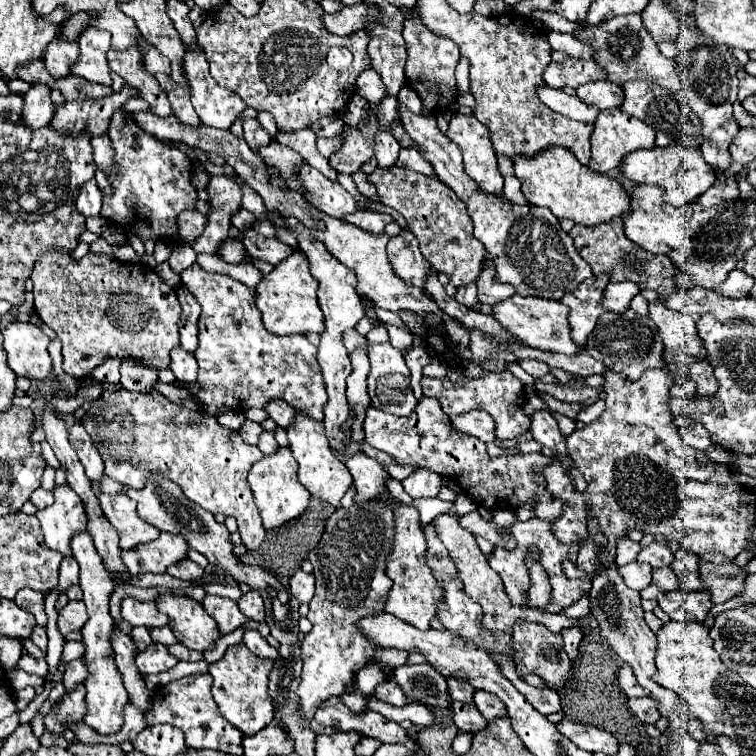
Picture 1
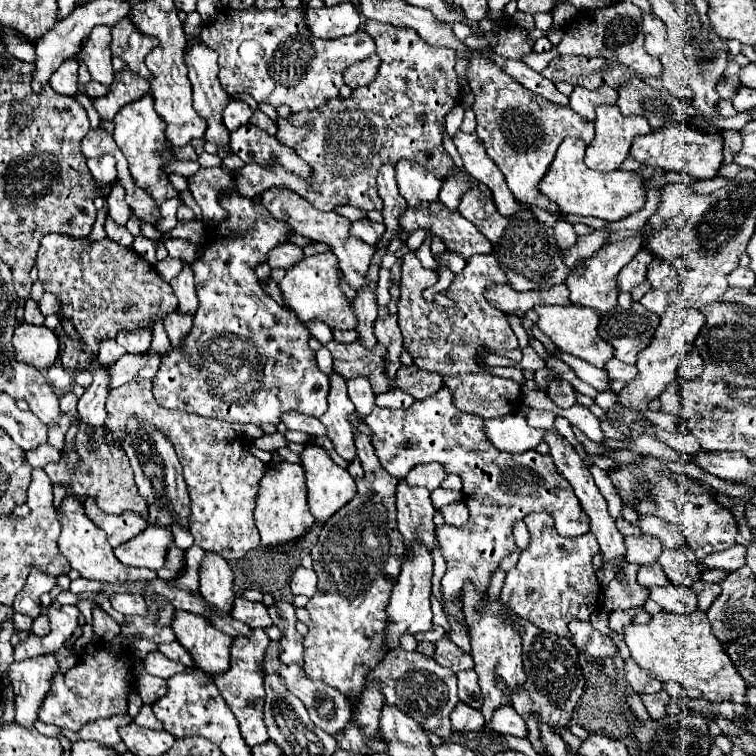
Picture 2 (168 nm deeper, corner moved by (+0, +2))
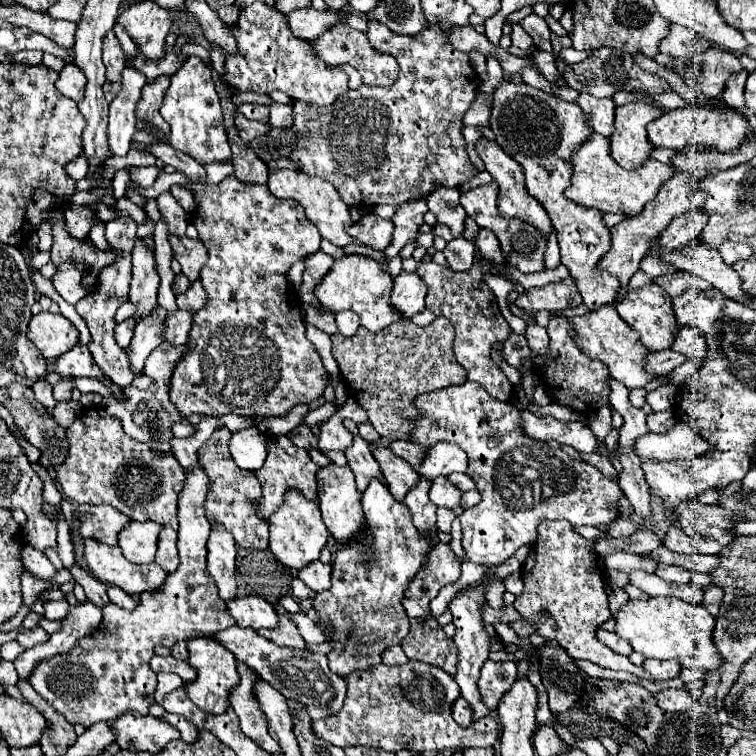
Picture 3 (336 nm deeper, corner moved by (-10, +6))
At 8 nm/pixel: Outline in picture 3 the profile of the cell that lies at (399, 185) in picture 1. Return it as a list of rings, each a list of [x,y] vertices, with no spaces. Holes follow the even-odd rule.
[[[481,229],[479,231],[479,235],[477,235],[477,247],[479,247],[481,255],[487,261],[495,261],[495,263],[503,263],[505,261],[503,253],[501,253],[501,247],[499,247],[499,241],[497,241],[497,237],[489,229]]]

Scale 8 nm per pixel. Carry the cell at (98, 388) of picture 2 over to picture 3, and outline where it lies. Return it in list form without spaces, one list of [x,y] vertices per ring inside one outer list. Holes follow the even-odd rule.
[[[159,305],[159,309],[151,313],[151,317],[143,317],[143,321],[137,323],[127,355],[133,369],[143,369],[143,363],[149,357],[149,353],[163,343],[165,321],[167,321],[167,309]]]

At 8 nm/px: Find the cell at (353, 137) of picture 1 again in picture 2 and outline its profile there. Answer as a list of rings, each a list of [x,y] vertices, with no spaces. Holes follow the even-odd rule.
[[[367,21],[363,27],[377,43],[377,57],[381,59],[379,71],[375,75],[375,81],[357,87],[353,91],[351,99],[331,99],[329,105],[321,111],[305,111],[305,113],[293,113],[291,119],[279,119],[277,121],[277,139],[283,141],[285,145],[293,147],[301,159],[305,159],[311,169],[315,171],[315,177],[311,183],[299,179],[297,175],[285,171],[283,167],[273,167],[265,169],[261,165],[245,165],[241,169],[235,169],[229,173],[225,167],[211,167],[211,169],[199,169],[197,175],[189,179],[189,191],[193,193],[197,205],[203,211],[203,223],[205,227],[217,225],[221,217],[225,217],[225,209],[221,209],[221,189],[241,189],[245,197],[255,197],[263,193],[265,189],[271,189],[275,185],[285,185],[305,197],[313,207],[321,211],[333,211],[339,203],[349,203],[365,211],[373,209],[383,209],[383,201],[377,195],[377,183],[375,177],[379,173],[379,167],[383,163],[397,163],[399,159],[413,159],[421,163],[425,169],[429,169],[435,177],[445,179],[453,167],[453,159],[449,153],[443,149],[443,127],[445,127],[445,115],[459,103],[459,83],[457,83],[457,73],[453,69],[457,53],[453,49],[441,49],[433,47],[427,41],[421,41],[417,37],[415,29],[401,29],[393,27],[389,23],[379,23],[379,21]]]

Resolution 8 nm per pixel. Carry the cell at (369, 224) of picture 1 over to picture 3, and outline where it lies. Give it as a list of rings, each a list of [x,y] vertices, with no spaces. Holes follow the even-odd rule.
[[[371,213],[371,215],[365,215],[359,223],[351,225],[347,233],[359,243],[365,243],[377,251],[383,251],[391,243],[393,223]]]

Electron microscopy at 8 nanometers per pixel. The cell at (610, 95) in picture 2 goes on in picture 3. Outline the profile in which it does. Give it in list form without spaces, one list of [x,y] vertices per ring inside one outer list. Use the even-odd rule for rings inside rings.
[[[581,93],[577,99],[577,105],[583,109],[583,113],[589,115],[589,129],[593,133],[601,133],[609,137],[613,133],[613,111],[615,105],[613,101],[607,99],[597,99],[593,95]]]

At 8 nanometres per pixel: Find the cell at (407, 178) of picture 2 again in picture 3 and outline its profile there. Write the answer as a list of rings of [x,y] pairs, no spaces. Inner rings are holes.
[[[439,187],[427,197],[427,205],[429,205],[429,211],[435,213],[437,221],[445,223],[451,229],[455,239],[463,235],[467,213],[459,205],[459,189]]]

